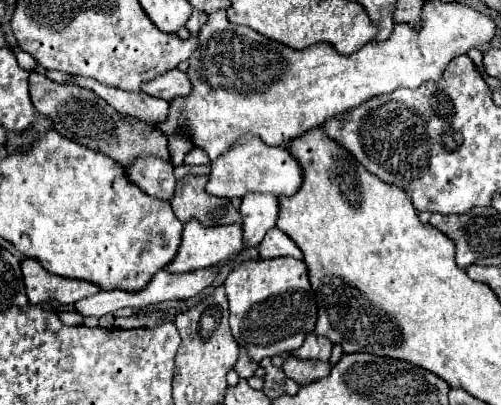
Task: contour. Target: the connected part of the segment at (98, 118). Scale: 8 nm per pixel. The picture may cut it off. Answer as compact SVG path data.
M32 72L30 74L30 96L32 96L36 110L52 122L54 130L60 136L72 142L78 142L90 150L96 150L100 154L106 154L122 166L124 162L132 162L142 152L170 160L168 140L160 130L154 130L150 124L140 122L138 118L118 114L114 108L106 106L106 102L102 102L98 94L90 94L90 90L82 90L74 84L62 86L62 84L52 82L48 76Z

